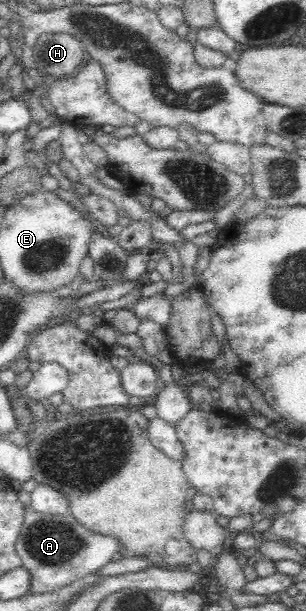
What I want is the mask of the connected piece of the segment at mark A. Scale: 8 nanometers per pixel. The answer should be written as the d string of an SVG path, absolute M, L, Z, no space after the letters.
M26 507L26 520L16 542L16 551L32 575L32 593L61 587L89 572L102 569L112 562L114 553L120 550L122 539L118 535L96 531L71 512L42 514L30 507Z

